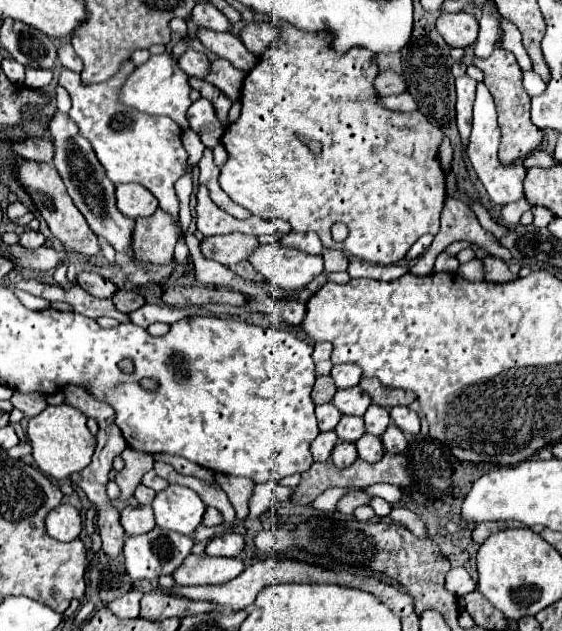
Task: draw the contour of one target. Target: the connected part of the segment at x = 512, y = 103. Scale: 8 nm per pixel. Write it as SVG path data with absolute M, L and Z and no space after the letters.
M503 35L495 41L495 49L489 57L473 57L473 65L479 67L485 73L483 83L487 85L487 89L491 91L495 105L497 105L497 115L499 115L499 129L501 129L501 145L499 145L499 161L503 165L513 165L519 159L525 159L529 153L533 153L545 133L543 129L539 129L537 125L533 125L531 121L531 99L525 93L521 81L523 81L523 71L515 61L515 55L507 49L501 47Z

